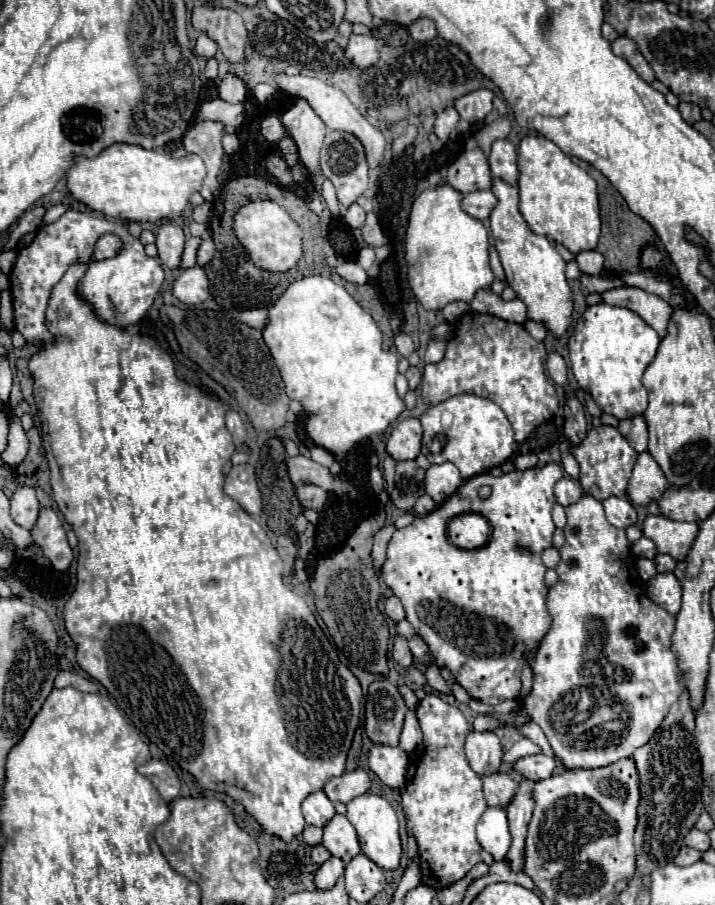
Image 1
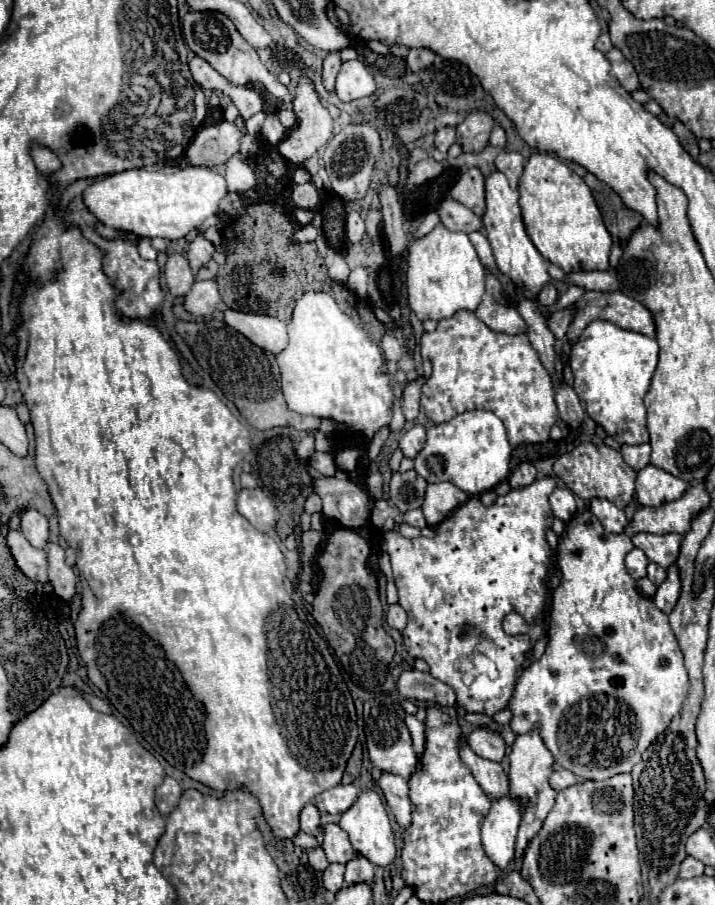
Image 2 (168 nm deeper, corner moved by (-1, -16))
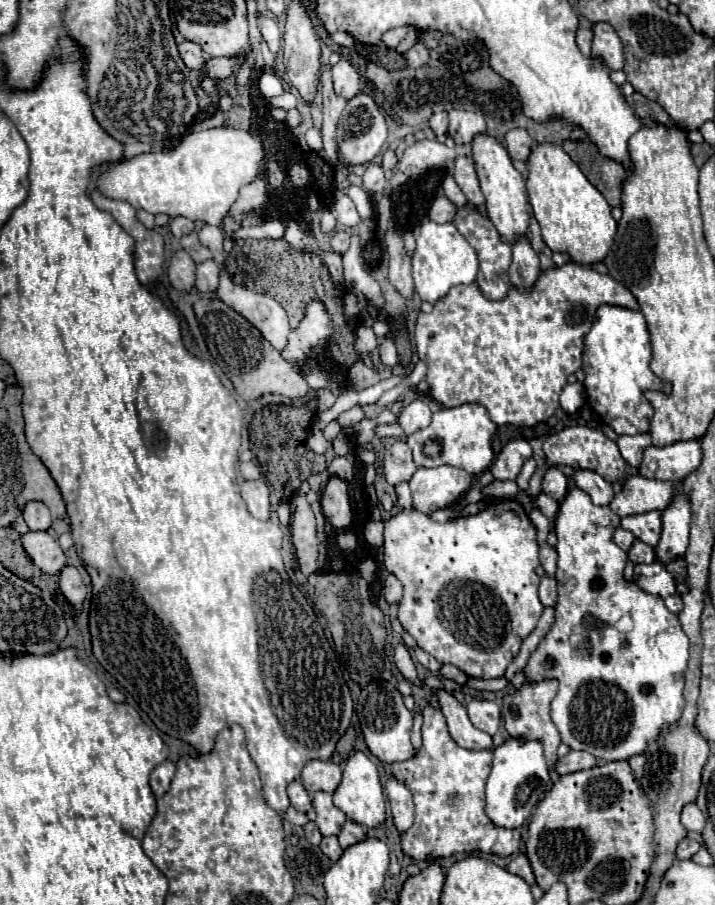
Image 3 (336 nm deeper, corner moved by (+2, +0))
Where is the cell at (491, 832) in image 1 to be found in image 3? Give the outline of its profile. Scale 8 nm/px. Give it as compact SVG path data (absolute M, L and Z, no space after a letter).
M508 738L502 746L494 748L492 772L486 782L486 814L500 828L522 828L530 818L534 806L540 802L540 794L546 790L550 780L550 772L546 766L546 758L542 754L540 742L520 742Z

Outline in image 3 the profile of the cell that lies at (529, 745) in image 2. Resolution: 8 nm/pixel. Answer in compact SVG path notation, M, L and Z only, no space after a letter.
M544 680L544 682L538 682L538 684L528 684L526 682L518 692L514 692L512 696L506 696L504 706L502 706L502 718L504 718L508 734L512 738L518 738L518 740L538 740L538 742L542 742L548 768L554 768L556 748L560 746L560 734L550 720L550 702L556 696L556 690L558 690L556 680Z

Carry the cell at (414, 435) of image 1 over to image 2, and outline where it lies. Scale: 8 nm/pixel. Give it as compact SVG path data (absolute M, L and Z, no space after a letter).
M415 424L413 428L409 428L403 436L401 436L401 440L399 440L399 448L403 450L403 454L407 456L407 458L415 458L419 452L421 452L421 448L423 448L423 444L425 444L425 426L423 424Z

